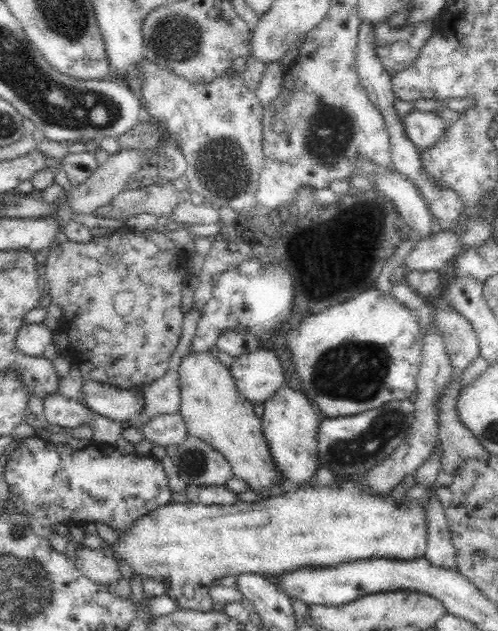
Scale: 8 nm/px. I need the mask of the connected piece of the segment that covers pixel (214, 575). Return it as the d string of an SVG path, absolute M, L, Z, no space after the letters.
M351 479L335 485L325 485L325 487L311 487L302 484L295 488L289 488L283 494L273 494L271 496L262 496L254 503L237 502L233 505L205 505L200 503L175 503L171 502L144 516L137 518L126 530L117 532L118 539L115 543L108 543L108 549L111 549L112 555L116 559L125 561L136 575L142 578L162 581L166 585L166 594L172 597L179 610L192 609L193 611L206 612L213 609L211 596L207 595L207 589L214 583L215 579L223 579L227 575L239 574L261 574L268 577L280 576L284 573L299 569L303 566L334 566L343 562L366 560L371 558L385 558L398 560L414 560L424 557L426 554L427 528L424 517L424 509L419 501L410 501L405 503L396 503L391 496L379 497L373 494L367 494L361 487L357 487Z

